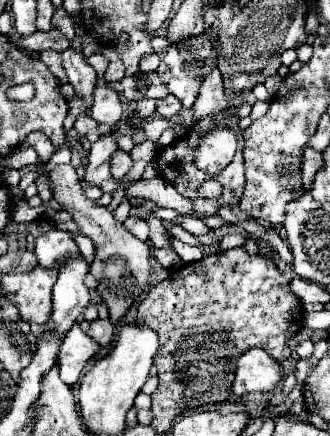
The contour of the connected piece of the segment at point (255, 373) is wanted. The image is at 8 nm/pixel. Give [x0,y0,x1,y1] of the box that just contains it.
[232,349,282,395]

